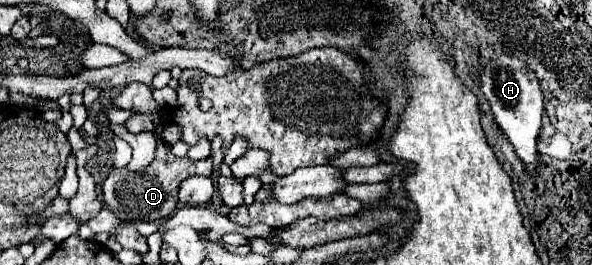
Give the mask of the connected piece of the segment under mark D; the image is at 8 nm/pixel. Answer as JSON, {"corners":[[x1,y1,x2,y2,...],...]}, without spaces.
{"corners":[[157,136,157,152,153,162,139,172,131,172,127,168,113,168,103,182,103,200,121,220,159,224,177,210,179,184,193,174,211,176,213,174,211,158,205,160,177,158,171,154,171,144,165,142,161,136]]}

